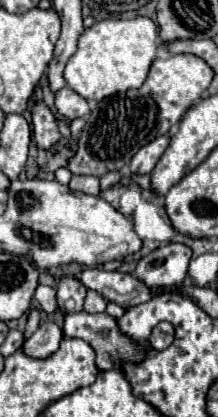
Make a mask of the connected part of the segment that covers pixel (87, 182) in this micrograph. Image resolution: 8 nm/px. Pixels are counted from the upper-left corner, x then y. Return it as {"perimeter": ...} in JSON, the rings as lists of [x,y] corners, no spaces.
{"perimeter":[[[74,175],[70,181],[70,189],[82,191],[88,195],[98,195],[100,193],[100,181],[96,177],[88,177],[88,175]]]}

